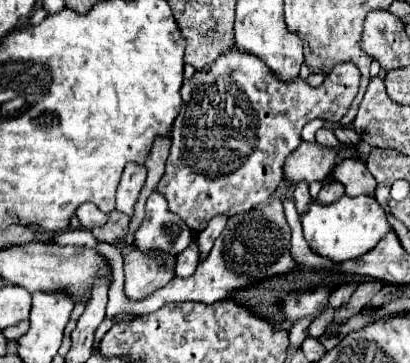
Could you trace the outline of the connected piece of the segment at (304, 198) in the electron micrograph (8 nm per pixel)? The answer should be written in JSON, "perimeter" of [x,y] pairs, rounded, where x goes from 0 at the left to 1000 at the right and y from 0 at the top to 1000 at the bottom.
{"perimeter":[[[732,507],[732,518],[717,523],[717,556],[722,556],[722,579],[737,595],[746,584],[746,567],[756,562],[756,534],[751,534],[751,507]]]}

